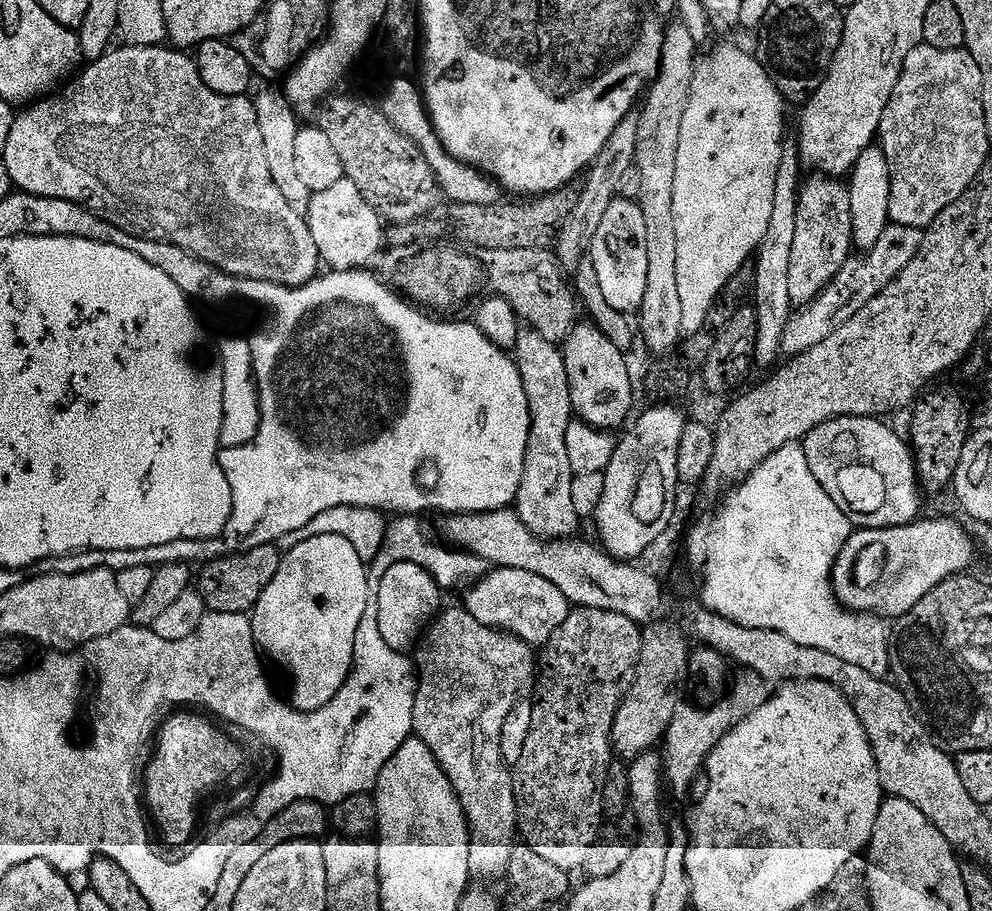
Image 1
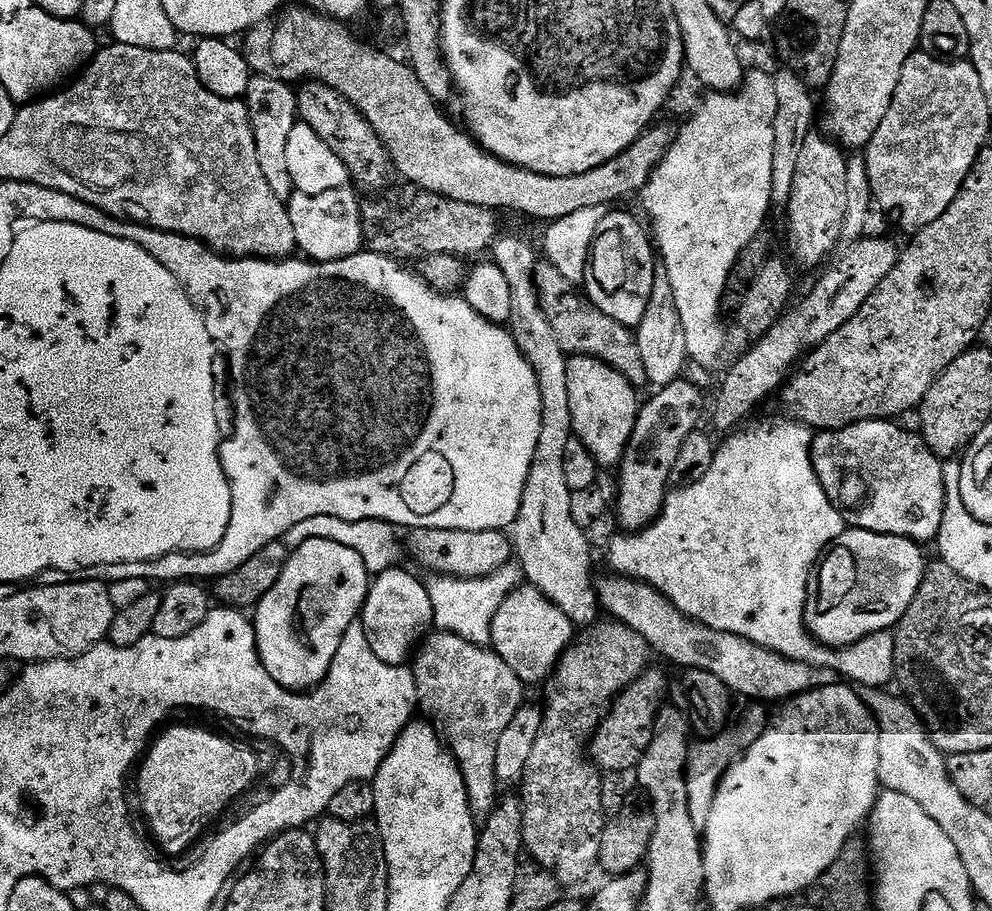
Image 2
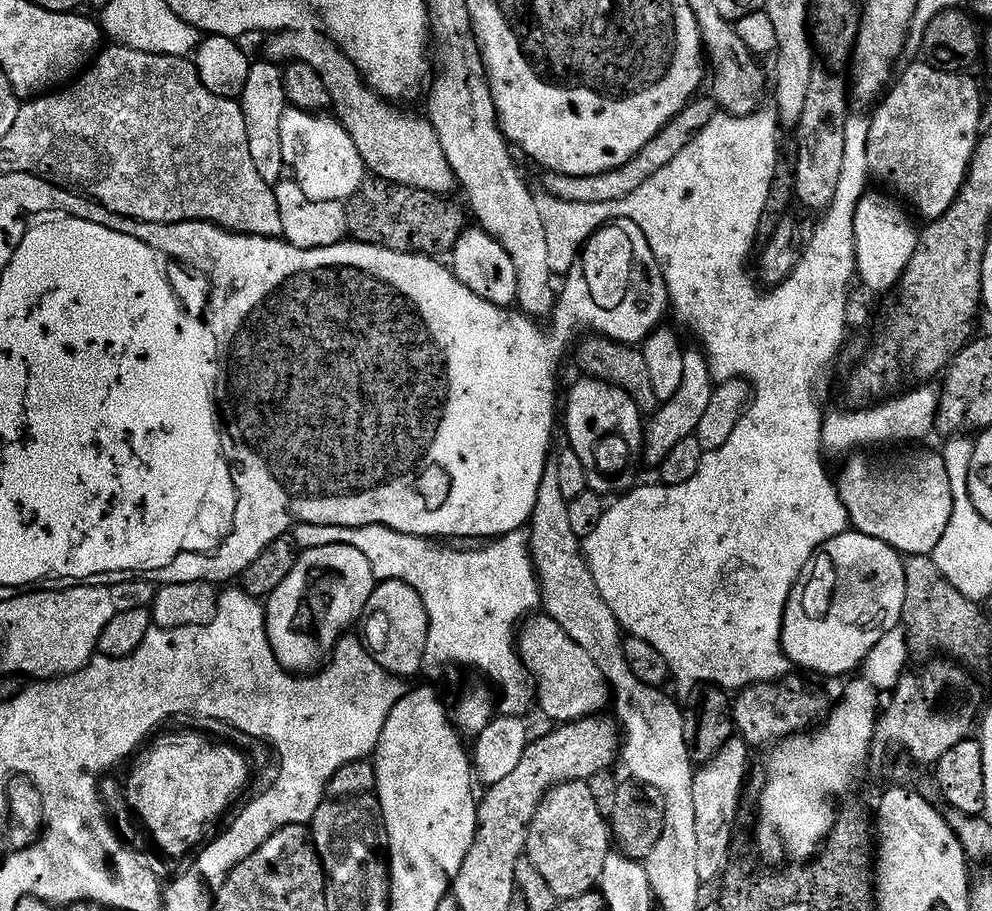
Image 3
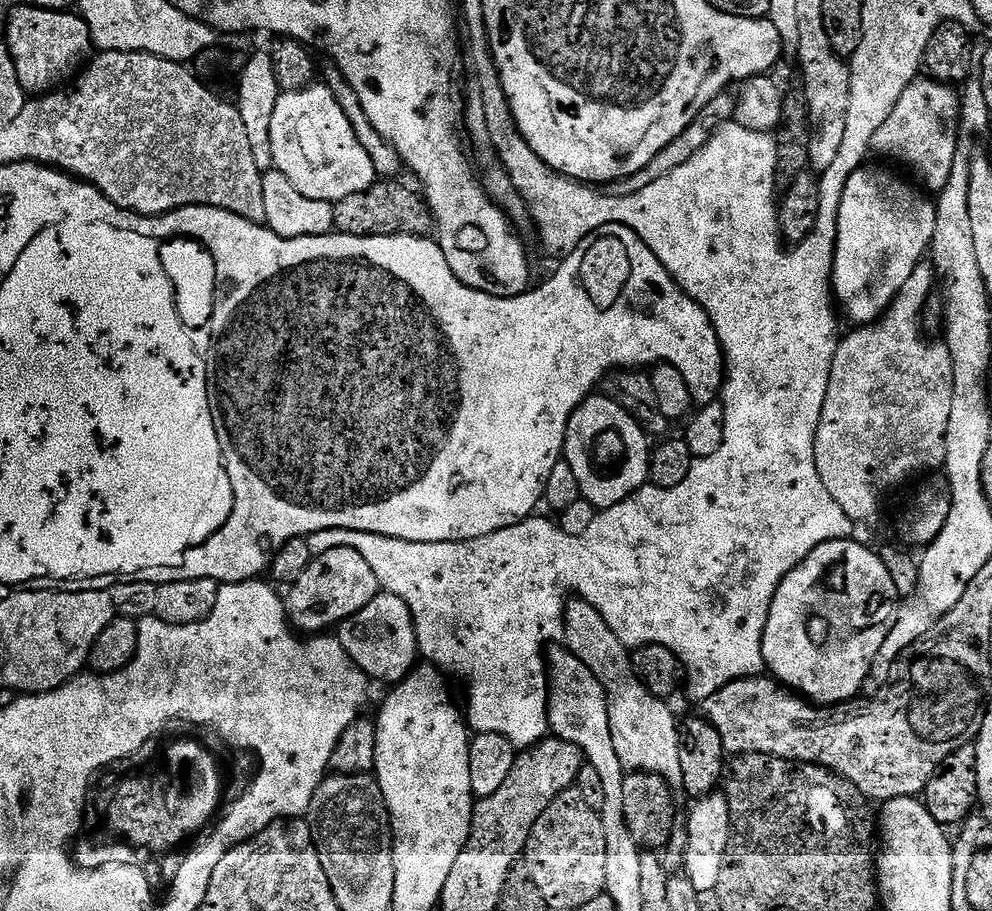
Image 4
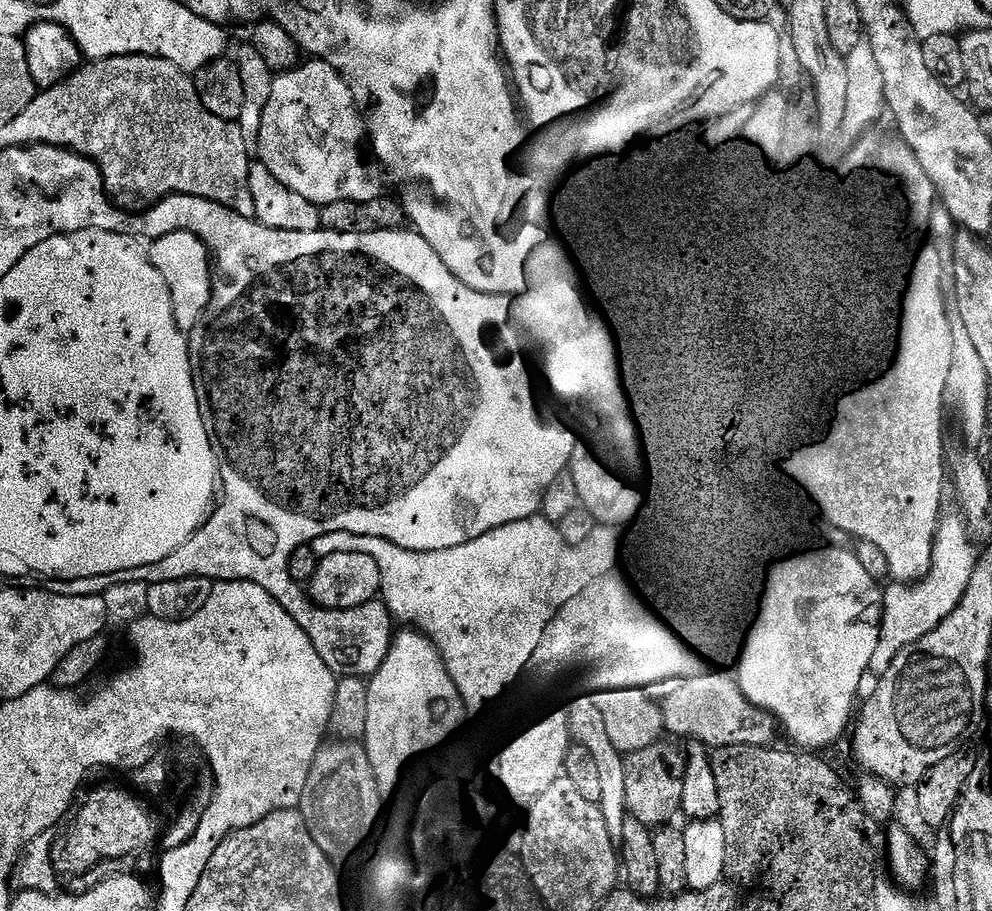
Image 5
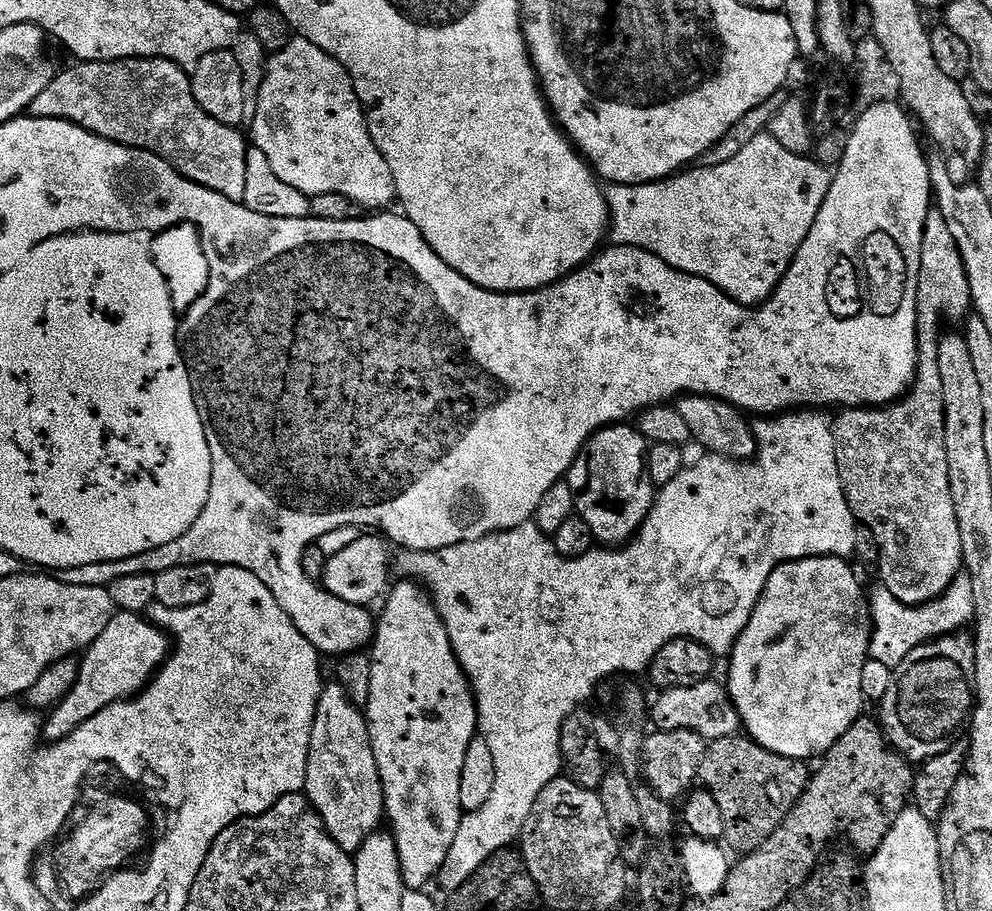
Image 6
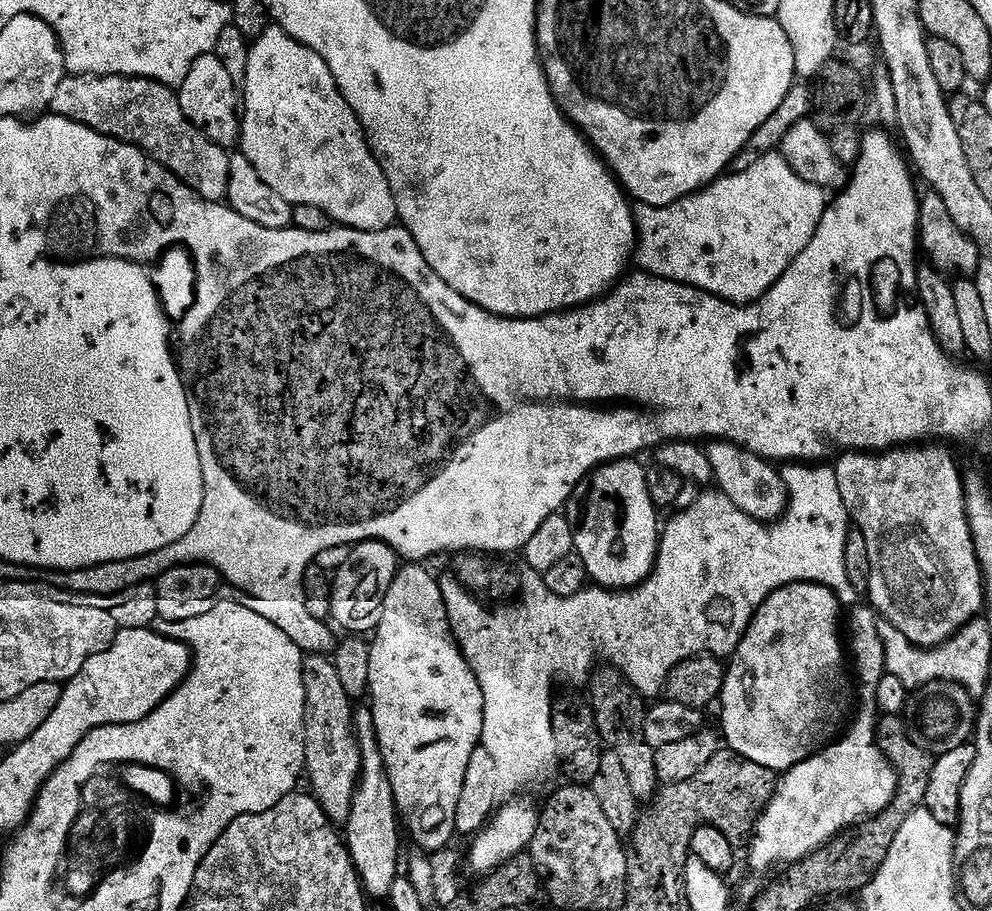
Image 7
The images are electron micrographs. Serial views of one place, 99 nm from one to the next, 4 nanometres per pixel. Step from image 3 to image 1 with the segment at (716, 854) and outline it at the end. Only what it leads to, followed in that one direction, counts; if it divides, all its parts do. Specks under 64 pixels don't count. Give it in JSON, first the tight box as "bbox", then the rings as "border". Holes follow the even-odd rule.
{"bbox":[662,670,769,800],"border":[[[747,670],[739,674],[741,676],[737,680],[735,677],[731,681],[728,694],[723,700],[711,706],[697,706],[692,702],[682,703],[678,706],[678,710],[674,710],[674,718],[670,718],[670,726],[662,741],[662,749],[664,748],[665,752],[663,752],[662,774],[666,779],[667,787],[669,784],[673,794],[680,800],[687,798],[688,791],[695,786],[699,776],[701,779],[708,762],[708,755],[716,749],[718,742],[722,742],[722,738],[730,730],[734,730],[738,722],[750,718],[750,714],[754,714],[758,706],[768,701],[769,681]]]}

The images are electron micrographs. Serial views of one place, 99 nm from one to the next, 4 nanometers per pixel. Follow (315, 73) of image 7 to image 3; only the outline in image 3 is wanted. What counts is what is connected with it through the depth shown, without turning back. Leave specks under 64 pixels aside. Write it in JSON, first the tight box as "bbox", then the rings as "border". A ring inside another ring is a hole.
{"bbox":[282,107,366,202],"border":[[[288,107],[282,118],[282,154],[296,185],[314,202],[347,202],[364,185],[366,169],[354,138],[339,119],[306,108]]]}

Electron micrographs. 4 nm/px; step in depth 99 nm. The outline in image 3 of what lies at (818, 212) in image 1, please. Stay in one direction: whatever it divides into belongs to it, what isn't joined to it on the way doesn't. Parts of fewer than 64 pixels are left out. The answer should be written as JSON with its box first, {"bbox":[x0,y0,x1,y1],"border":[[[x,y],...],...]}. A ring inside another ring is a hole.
{"bbox":[794,70,850,209],"border":[[[814,70],[810,74],[807,87],[806,106],[802,106],[802,118],[794,129],[796,135],[796,173],[797,201],[801,200],[808,208],[827,209],[834,198],[838,177],[842,174],[842,154],[846,154],[846,122],[850,115],[848,109],[849,89],[832,70]]]}

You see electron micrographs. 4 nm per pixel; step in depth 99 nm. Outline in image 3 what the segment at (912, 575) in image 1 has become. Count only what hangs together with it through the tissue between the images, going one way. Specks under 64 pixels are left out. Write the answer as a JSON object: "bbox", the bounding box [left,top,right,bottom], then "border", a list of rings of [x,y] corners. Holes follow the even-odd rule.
{"bbox":[780,530,906,676],"border":[[[855,530],[843,532],[816,549],[806,575],[801,574],[792,588],[780,631],[780,646],[789,661],[820,676],[844,676],[861,667],[880,638],[901,623],[906,600],[905,557],[886,542]]]}

